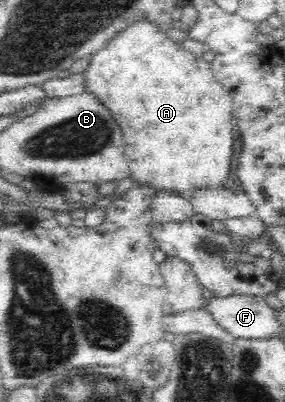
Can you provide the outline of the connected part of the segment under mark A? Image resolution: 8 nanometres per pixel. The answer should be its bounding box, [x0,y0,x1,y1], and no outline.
[85,21,233,200]

